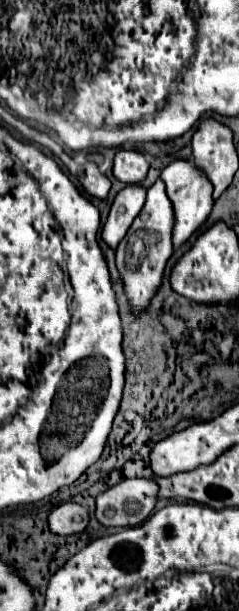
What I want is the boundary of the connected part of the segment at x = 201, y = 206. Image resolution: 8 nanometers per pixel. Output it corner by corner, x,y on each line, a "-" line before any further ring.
175,158
163,172
161,178
165,182
165,190
167,190
167,198
173,204
173,212
175,212
175,226
173,226
173,248
179,250
191,236
193,232
207,220
211,208
213,208
213,198
211,198
211,184
207,182
207,178
203,178
203,174
199,174
199,170
195,170
195,164
191,160
181,160

